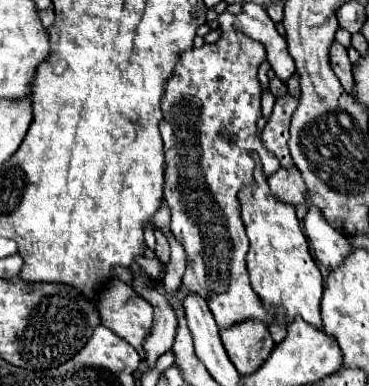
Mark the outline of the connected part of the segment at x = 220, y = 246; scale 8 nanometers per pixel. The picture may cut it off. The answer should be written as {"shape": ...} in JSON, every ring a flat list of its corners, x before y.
{"shape":[[234,29,222,31,222,37,216,43,204,45,200,49,190,49,180,55,180,61,176,63,172,77,164,83,162,95,164,119,160,123,160,133,166,149,164,199,172,211,170,233,178,243,182,243,186,251,188,263,182,279,184,285,206,299,220,329,246,319,260,319,264,323,272,323,272,313,268,313,260,305,260,299,250,287,246,269,248,237,240,217,240,205,236,205,236,195,242,189,242,185,254,185,252,173,256,163,252,159,252,153,258,153,266,177,280,169,278,157,264,147,256,127,258,119,262,117,262,89,258,81,258,67,264,59,266,49,262,43,244,37,244,33,236,33]]}

